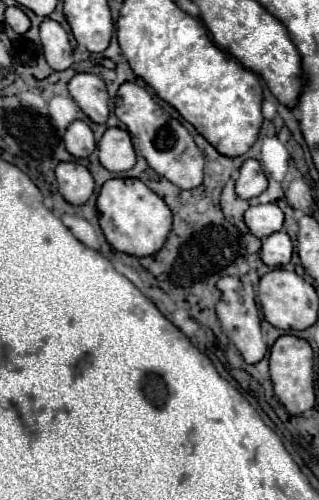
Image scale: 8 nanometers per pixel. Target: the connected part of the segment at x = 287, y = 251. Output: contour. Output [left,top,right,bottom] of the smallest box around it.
[261,230,293,266]

